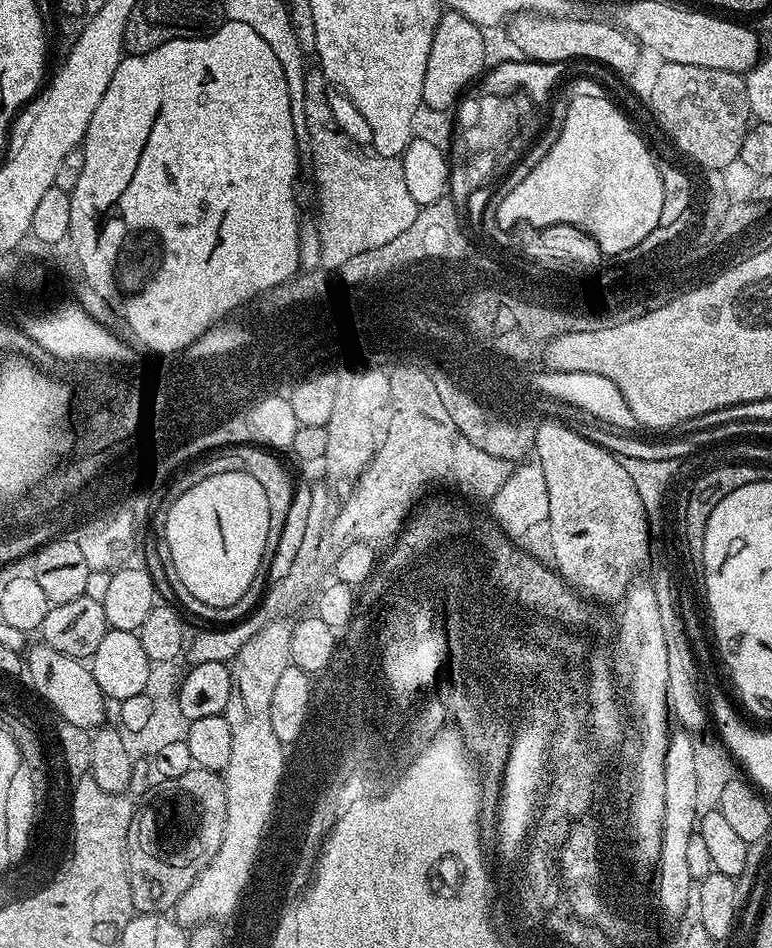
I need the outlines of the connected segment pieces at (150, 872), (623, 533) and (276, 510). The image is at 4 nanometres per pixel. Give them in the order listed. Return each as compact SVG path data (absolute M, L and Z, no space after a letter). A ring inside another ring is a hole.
M193 767L186 774L182 774L179 778L159 781L157 785L152 787L142 798L144 805L140 805L133 811L131 824L127 832L127 868L128 881L130 882L131 906L137 915L154 914L157 912L171 911L175 904L193 884L194 878L198 873L209 865L215 854L218 852L218 847L222 844L222 834L225 832L225 786L223 777L216 772L206 771L204 768Z
M555 422L537 423L534 456L545 475L549 495L549 524L552 535L554 560L552 564L561 579L575 592L592 602L604 604L623 601L628 589L637 579L636 571L649 563L648 528L650 521L644 512L638 490L634 488L630 474L626 474L617 457L604 448L586 442L574 430Z
M263 446L257 452L231 452L228 448L228 456L240 456L240 460L244 460L244 468L248 468L250 478L258 478L258 483L262 485L262 491L266 494L266 502L270 505L270 530L266 533L266 550L262 550L262 562L258 566L258 574L254 574L254 582L250 582L250 590L246 590L246 594L242 594L242 598L238 598L238 602L232 608L206 606L202 602L198 602L198 598L194 598L194 594L190 594L186 590L186 586L182 586L182 582L176 577L176 571L172 568L171 563L164 562L164 565L160 568L165 582L168 583L169 590L172 591L173 598L171 597L171 599L189 617L192 615L197 616L200 620L209 620L209 625L212 626L231 626L243 620L245 616L250 615L256 609L256 605L260 603L270 583L269 568L274 560L274 554L277 553L278 542L281 541L282 530L286 523L286 514L289 513L290 504L294 499L296 490L294 477L292 478L291 474L288 473L287 466L276 457L279 455L275 451Z

